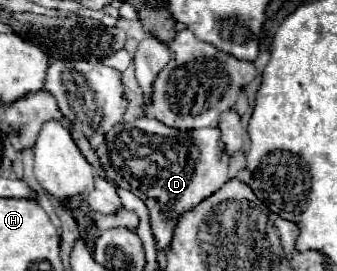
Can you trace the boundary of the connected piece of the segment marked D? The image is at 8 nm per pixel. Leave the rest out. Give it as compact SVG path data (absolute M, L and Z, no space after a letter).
M153 118L121 122L105 134L105 140L97 148L97 158L111 182L115 182L119 188L129 188L137 198L141 198L147 204L149 214L151 214L151 228L153 228L159 250L165 250L169 246L173 228L177 224L177 216L197 206L201 200L211 196L215 190L219 190L229 180L227 176L229 154L227 150L223 150L219 128L175 130L175 128L163 126L159 120L153 120Z

